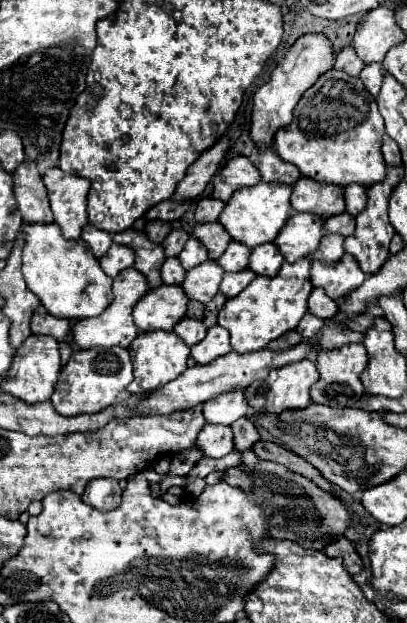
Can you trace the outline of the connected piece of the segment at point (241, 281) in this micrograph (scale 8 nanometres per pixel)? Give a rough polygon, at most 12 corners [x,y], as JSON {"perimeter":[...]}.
{"perimeter":[[250,269],[226,273],[220,291],[236,297],[256,275]]}

